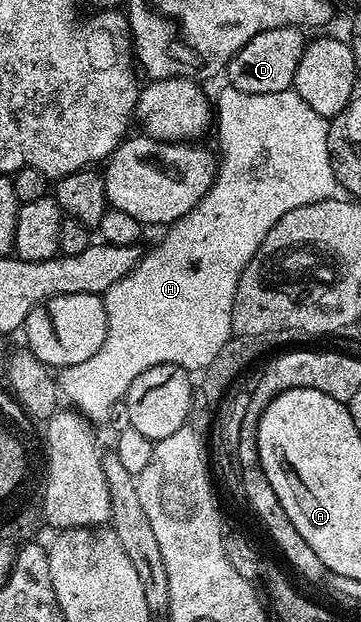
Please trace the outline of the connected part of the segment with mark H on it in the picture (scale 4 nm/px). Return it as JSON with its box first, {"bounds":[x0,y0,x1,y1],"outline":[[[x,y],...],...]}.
{"bounds":[58,86,337,421],"outline":[[[224,86],[214,96],[214,132],[220,135],[221,153],[210,190],[194,210],[165,231],[168,233],[141,257],[126,278],[114,282],[110,290],[102,293],[108,327],[102,350],[86,358],[86,362],[78,362],[78,366],[59,369],[58,388],[63,399],[65,396],[72,403],[69,405],[80,409],[91,421],[107,421],[113,406],[127,397],[134,378],[146,374],[146,370],[154,366],[173,364],[191,373],[210,365],[218,350],[234,335],[232,311],[238,278],[242,278],[242,270],[246,270],[266,234],[270,234],[278,218],[290,214],[290,210],[310,206],[310,202],[330,200],[337,195],[336,175],[326,146],[328,120],[307,102],[302,102],[295,90],[278,94],[246,94]]]}

